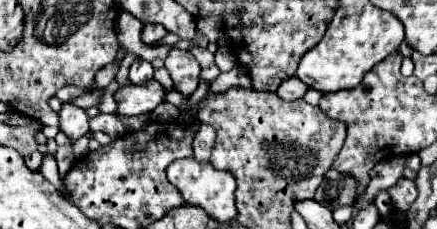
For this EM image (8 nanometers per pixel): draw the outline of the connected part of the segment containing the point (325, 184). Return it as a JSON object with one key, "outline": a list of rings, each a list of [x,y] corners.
{"outline":[[[331,168],[315,192],[315,202],[327,206],[329,210],[337,210],[341,206],[353,206],[357,198],[355,188],[357,188],[355,180],[349,180],[349,176],[341,176]]]}

